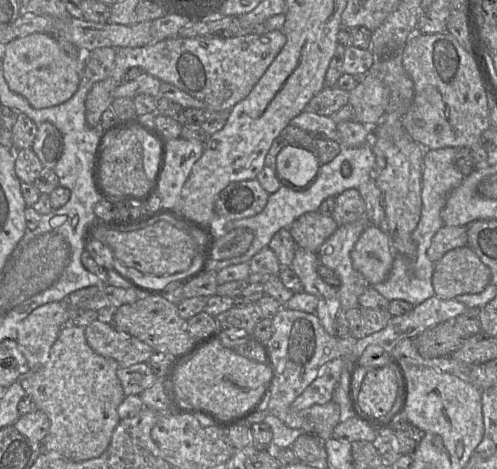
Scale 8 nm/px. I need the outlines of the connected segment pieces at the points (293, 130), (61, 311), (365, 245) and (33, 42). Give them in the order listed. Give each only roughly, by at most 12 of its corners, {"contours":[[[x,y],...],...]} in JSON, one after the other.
{"contours":[[[289,124],[273,141],[265,165],[276,172],[277,155],[286,146],[317,156],[316,138]],[[41,305],[19,323],[15,341],[29,370],[47,362],[69,310]],[[368,225],[351,260],[369,286],[395,259],[390,237]],[[48,34],[3,47],[8,88],[34,109],[77,91],[80,61]]]}

